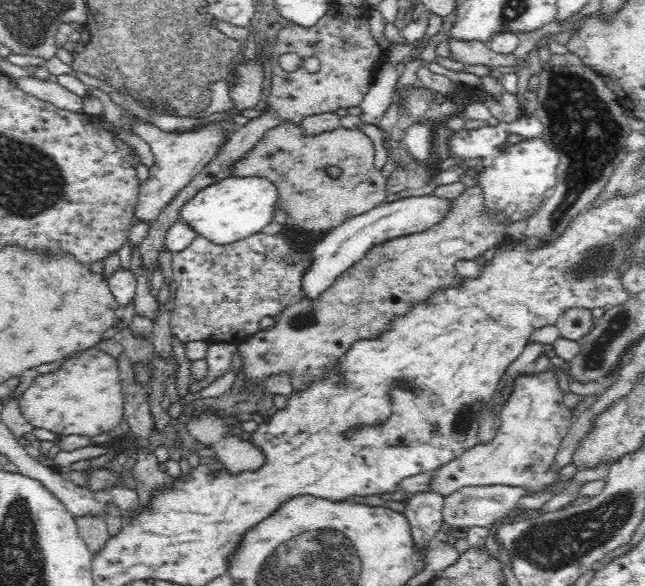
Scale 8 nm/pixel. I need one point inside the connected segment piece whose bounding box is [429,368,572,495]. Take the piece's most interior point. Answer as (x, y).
(522, 453)

